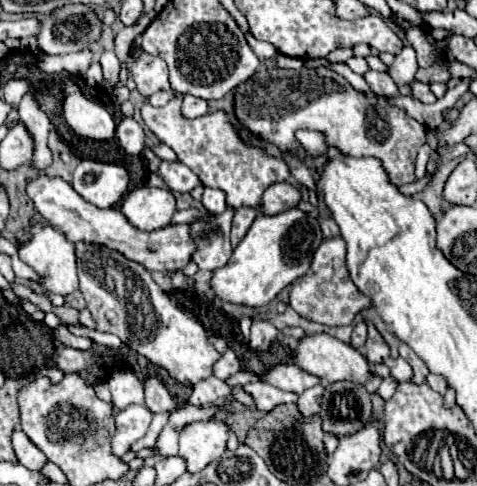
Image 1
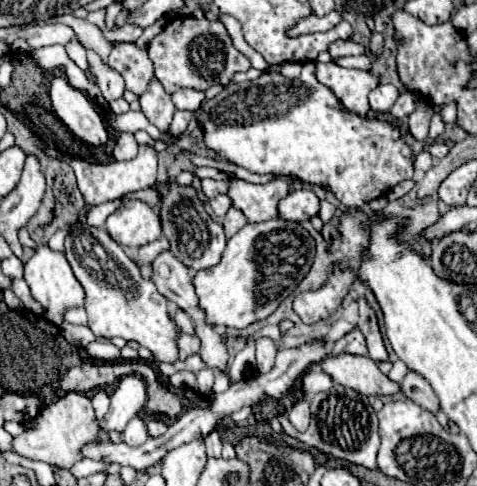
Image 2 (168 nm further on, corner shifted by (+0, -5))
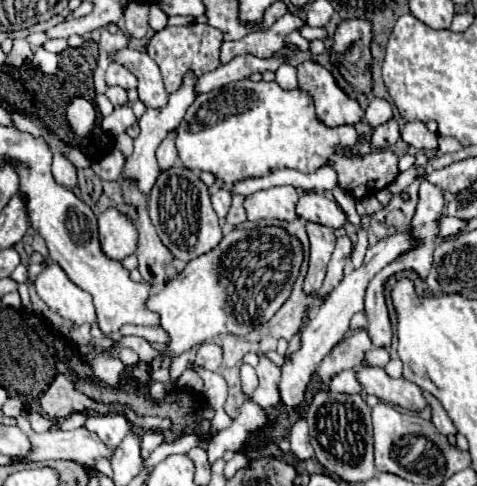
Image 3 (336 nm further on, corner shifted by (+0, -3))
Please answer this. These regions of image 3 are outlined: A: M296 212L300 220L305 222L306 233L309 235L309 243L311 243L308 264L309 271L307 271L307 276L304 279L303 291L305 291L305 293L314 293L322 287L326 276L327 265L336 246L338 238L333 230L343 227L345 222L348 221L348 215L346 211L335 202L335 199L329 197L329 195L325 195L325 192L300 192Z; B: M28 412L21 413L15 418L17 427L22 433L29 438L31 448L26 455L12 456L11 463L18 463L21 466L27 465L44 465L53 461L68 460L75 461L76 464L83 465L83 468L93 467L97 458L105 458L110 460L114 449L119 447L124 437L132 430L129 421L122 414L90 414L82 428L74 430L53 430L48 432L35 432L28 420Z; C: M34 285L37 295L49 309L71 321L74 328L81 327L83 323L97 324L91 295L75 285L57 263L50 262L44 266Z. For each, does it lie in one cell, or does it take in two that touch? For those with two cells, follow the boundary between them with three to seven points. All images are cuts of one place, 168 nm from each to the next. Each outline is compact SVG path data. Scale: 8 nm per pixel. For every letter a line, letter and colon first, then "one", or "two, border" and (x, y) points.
A: two, border (305, 222), (318, 222), (333, 229)
B: two, border (82, 428), (84, 427), (92, 431), (107, 447), (113, 450)
C: one

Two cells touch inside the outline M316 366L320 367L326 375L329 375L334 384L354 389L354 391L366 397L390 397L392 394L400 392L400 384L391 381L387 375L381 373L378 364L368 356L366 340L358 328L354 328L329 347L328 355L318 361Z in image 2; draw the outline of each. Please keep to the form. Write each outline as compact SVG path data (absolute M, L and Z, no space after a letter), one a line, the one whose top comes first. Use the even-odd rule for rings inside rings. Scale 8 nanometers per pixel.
M354 328L350 333L347 333L347 335L341 337L334 345L329 347L329 353L333 355L348 353L368 356L363 333L358 328Z
M328 353L316 366L329 375L334 384L354 389L366 397L390 397L400 392L400 384L381 373L369 356Z

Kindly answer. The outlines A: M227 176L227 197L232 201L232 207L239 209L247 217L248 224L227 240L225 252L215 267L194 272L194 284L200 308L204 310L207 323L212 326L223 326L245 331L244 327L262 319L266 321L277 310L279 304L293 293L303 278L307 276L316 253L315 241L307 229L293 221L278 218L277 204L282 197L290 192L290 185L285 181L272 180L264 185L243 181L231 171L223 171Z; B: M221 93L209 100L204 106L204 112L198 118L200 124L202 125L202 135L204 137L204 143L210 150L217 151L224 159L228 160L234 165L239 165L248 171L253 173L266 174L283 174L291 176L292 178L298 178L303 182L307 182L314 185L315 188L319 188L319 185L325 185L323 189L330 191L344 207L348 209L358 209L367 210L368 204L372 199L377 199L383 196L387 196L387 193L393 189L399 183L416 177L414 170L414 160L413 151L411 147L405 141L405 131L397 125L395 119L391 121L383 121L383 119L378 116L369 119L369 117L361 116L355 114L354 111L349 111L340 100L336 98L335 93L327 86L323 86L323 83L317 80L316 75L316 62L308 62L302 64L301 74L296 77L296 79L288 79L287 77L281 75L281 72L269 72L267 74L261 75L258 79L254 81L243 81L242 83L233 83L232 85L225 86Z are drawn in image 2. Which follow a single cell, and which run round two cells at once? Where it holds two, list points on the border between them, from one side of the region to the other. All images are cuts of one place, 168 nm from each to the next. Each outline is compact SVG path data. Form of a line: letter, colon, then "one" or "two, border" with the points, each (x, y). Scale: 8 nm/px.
A: two, border (277, 217), (274, 216), (260, 222), (248, 223)
B: one

